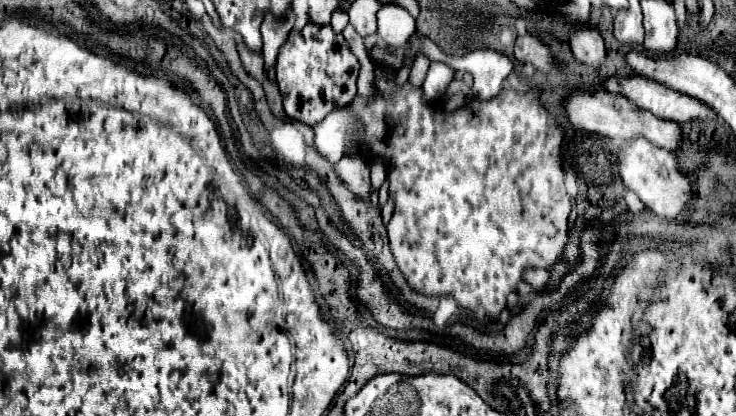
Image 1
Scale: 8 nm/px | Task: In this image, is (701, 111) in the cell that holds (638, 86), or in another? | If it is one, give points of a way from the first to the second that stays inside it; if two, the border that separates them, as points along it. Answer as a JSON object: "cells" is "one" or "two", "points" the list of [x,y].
{"cells":"one","points":[[670,100]]}

